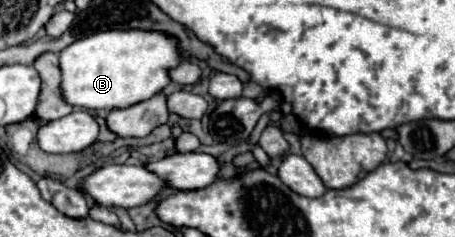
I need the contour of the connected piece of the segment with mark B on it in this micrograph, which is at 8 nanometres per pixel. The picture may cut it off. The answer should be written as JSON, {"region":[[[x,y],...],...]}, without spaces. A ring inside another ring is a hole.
{"region":[[[109,29],[93,33],[71,43],[59,53],[63,71],[63,99],[73,107],[91,111],[127,109],[139,101],[147,101],[161,93],[171,77],[167,73],[183,61],[179,53],[179,41],[167,37],[167,33],[151,33],[147,29]]]}

